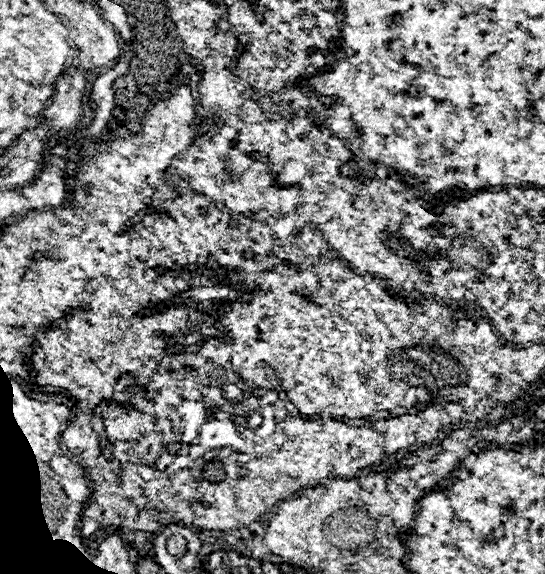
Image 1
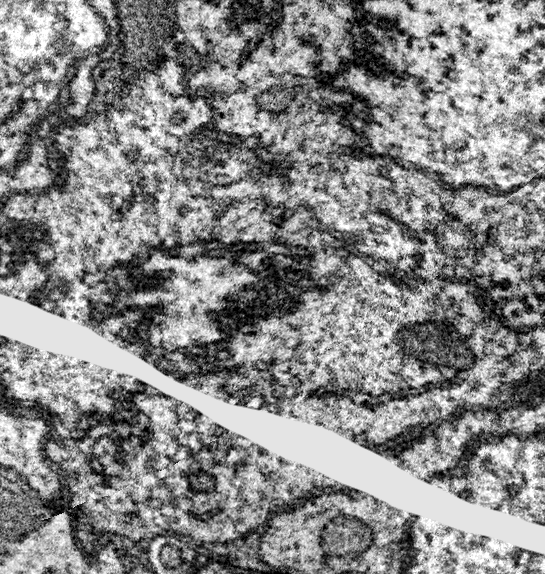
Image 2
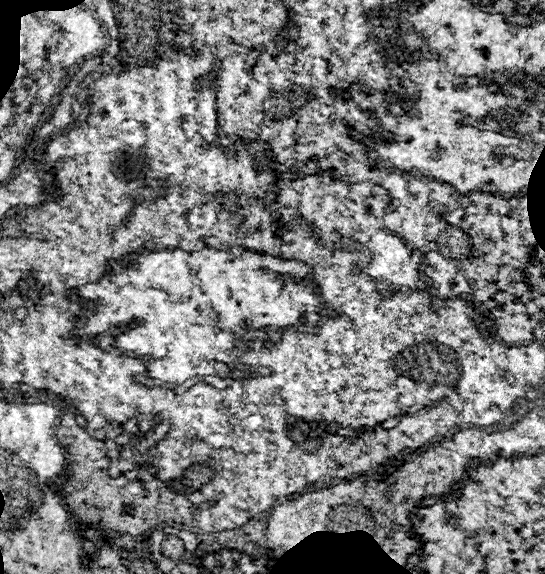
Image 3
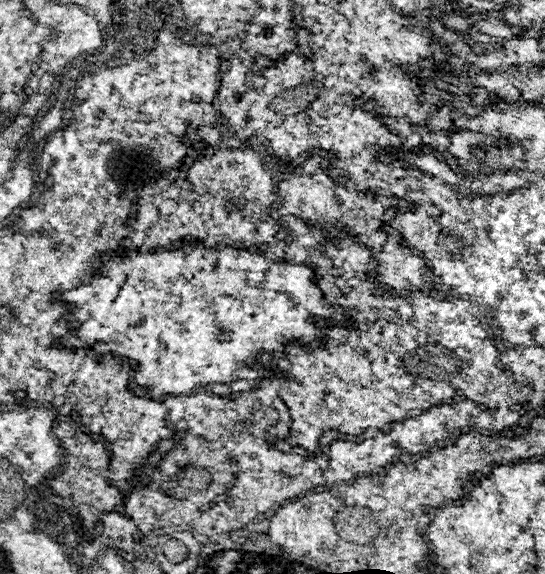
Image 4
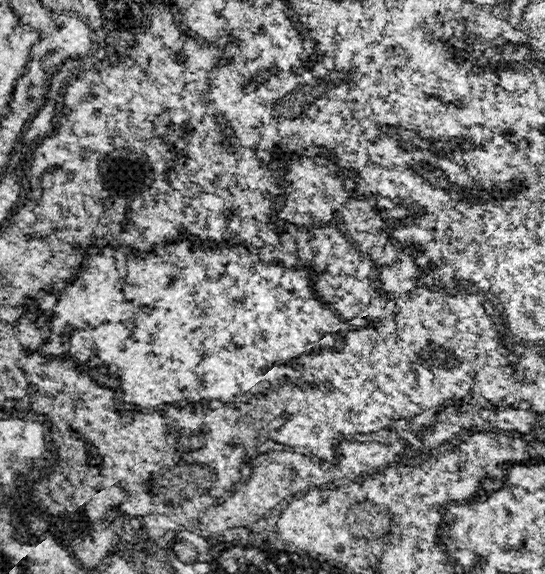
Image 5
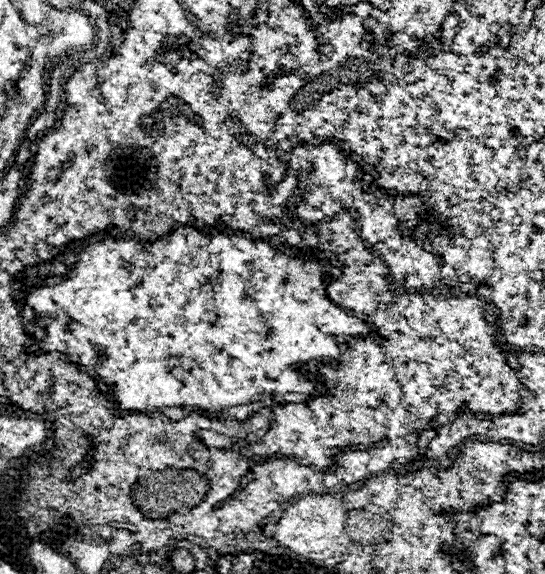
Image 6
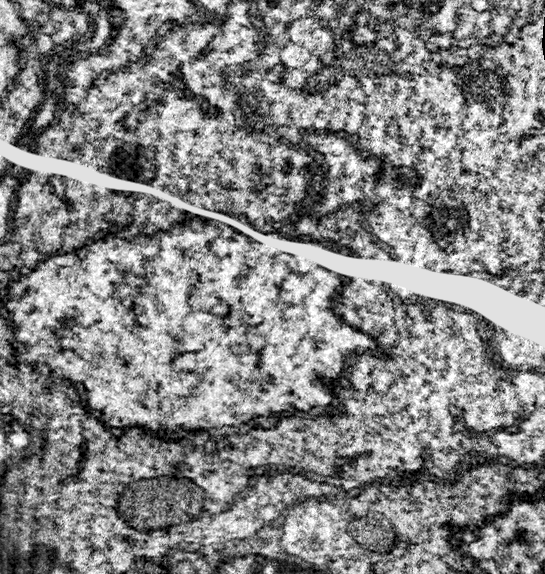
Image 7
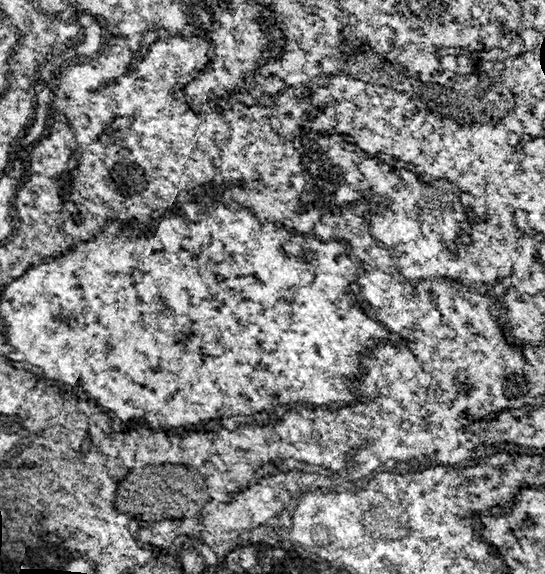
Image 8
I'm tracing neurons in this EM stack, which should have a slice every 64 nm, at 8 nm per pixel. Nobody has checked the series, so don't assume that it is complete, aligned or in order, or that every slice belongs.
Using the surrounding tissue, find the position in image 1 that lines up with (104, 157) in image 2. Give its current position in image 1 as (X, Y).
(114, 172)

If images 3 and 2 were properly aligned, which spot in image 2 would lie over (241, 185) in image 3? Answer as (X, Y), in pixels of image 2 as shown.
(238, 180)

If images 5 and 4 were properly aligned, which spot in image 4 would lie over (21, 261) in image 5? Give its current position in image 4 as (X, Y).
(27, 256)

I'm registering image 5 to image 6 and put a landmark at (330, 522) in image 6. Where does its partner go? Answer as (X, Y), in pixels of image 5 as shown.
(336, 517)

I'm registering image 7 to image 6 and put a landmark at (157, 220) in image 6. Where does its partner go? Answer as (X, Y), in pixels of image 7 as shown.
(156, 222)

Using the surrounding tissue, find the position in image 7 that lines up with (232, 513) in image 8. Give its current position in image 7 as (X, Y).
(227, 525)

